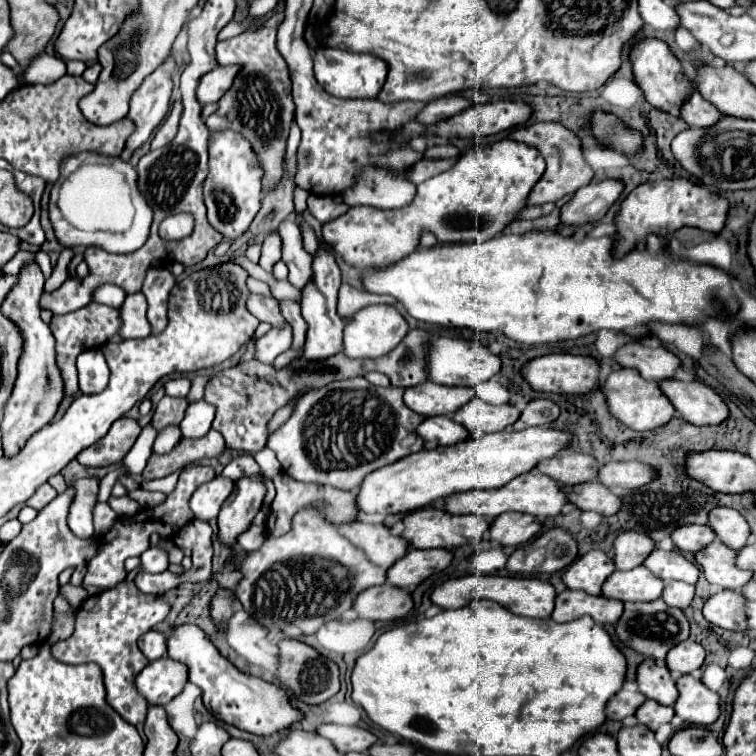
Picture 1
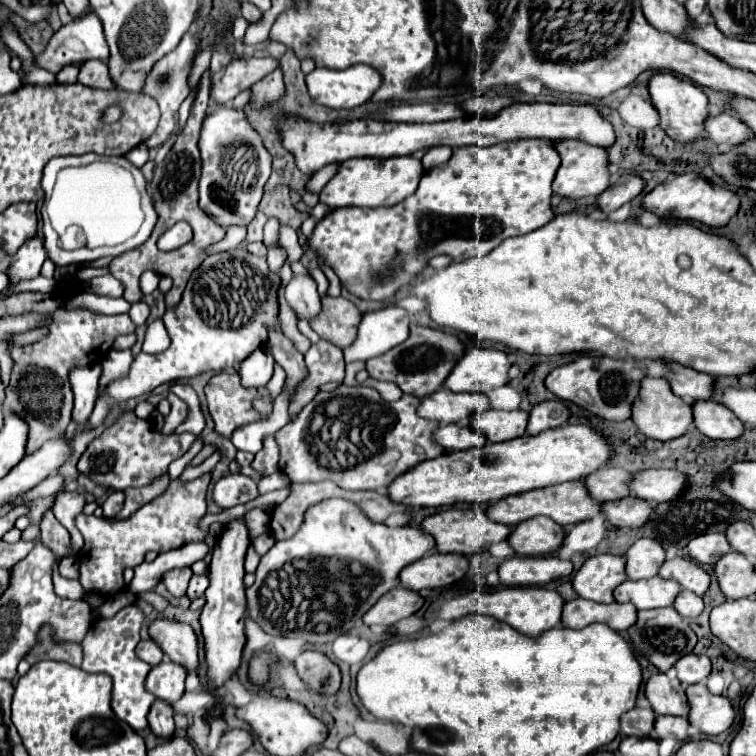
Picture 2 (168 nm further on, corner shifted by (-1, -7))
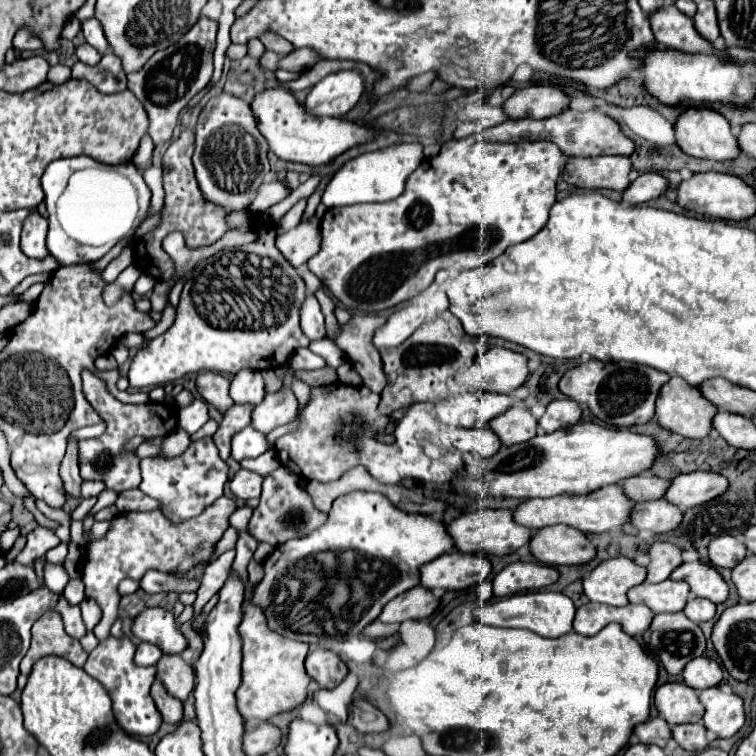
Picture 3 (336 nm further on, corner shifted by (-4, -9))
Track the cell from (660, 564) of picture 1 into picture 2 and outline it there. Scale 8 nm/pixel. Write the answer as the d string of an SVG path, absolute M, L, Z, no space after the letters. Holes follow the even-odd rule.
M688 558L666 560L660 566L658 576L676 580L682 590L690 590L690 592L694 592L698 596L702 596L706 592L706 588L710 586L710 576L696 562L692 562Z

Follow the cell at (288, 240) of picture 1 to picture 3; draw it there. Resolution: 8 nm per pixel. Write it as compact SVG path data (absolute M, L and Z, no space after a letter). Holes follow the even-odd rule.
M307 296L301 308L301 328L309 340L319 340L325 336L325 320L315 296Z

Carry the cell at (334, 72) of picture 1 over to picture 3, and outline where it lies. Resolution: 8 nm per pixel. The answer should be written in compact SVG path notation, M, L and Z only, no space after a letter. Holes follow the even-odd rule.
M355 70L327 74L307 94L303 108L313 116L345 116L363 94L363 78Z

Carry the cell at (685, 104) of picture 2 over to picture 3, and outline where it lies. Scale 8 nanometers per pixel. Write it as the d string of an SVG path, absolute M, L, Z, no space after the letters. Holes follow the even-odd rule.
M687 110L685 114L679 116L675 124L675 136L677 136L677 146L693 156L693 158L707 158L707 160L735 160L741 154L741 148L737 144L737 136L731 132L731 126L725 116L721 116L715 110Z

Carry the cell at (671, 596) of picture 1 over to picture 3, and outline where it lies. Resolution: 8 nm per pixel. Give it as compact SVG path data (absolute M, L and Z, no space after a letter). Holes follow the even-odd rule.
M691 596L683 612L685 612L685 616L687 616L689 620L693 620L695 624L701 624L701 622L711 620L711 618L715 616L715 610L717 610L717 606L715 606L711 600Z

